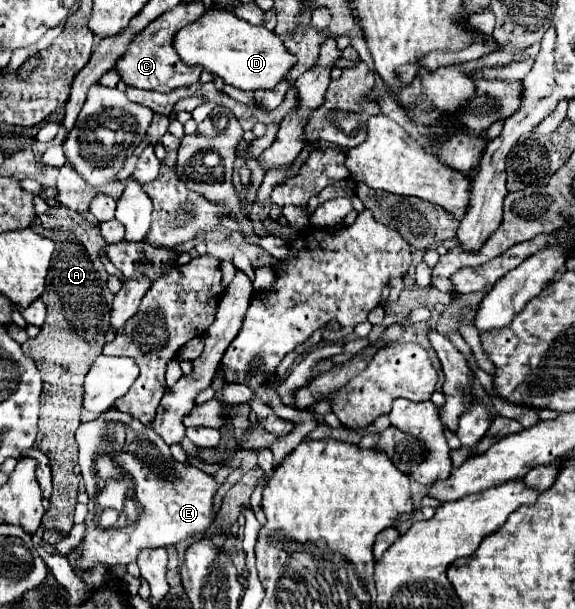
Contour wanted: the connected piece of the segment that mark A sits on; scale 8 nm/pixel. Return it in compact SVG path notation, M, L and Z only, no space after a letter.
M99 229L85 239L85 247L79 243L75 235L69 231L37 231L45 237L51 237L57 245L57 251L51 261L51 269L47 275L47 287L41 295L47 307L47 319L41 327L41 333L31 339L31 347L23 347L23 351L35 357L39 371L43 373L43 393L41 393L41 421L39 435L35 447L41 449L53 467L53 493L49 497L49 511L43 515L45 529L57 529L61 533L69 533L73 527L73 513L77 505L77 485L79 479L75 475L77 465L77 443L75 431L79 427L81 403L83 403L83 379L95 361L101 355L105 345L105 335L109 331L109 311L113 293L107 289L109 273L105 271L103 257L107 255L107 243Z

